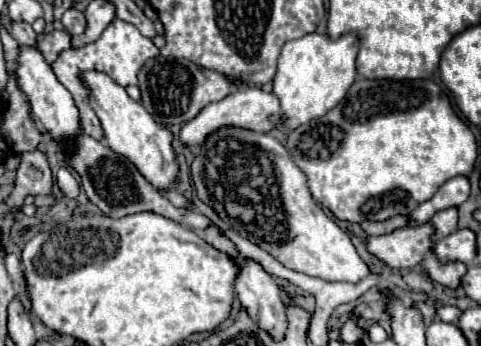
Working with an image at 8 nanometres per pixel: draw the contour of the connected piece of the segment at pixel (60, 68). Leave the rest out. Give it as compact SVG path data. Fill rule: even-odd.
M114 19L96 41L92 41L92 43L88 43L84 47L72 47L72 49L66 49L64 53L60 53L58 61L52 65L52 71L56 73L58 81L72 93L72 97L74 97L78 109L80 109L80 125L82 125L84 133L88 133L94 139L102 139L100 121L94 115L94 111L90 109L90 105L88 105L88 93L86 93L86 87L80 81L80 73L86 71L86 69L96 69L96 71L104 71L106 75L110 75L122 87L136 85L138 69L148 59L152 59L156 55L158 55L158 47L152 43L152 39L140 35L140 31L134 25L130 25L130 23L122 21L122 19Z

